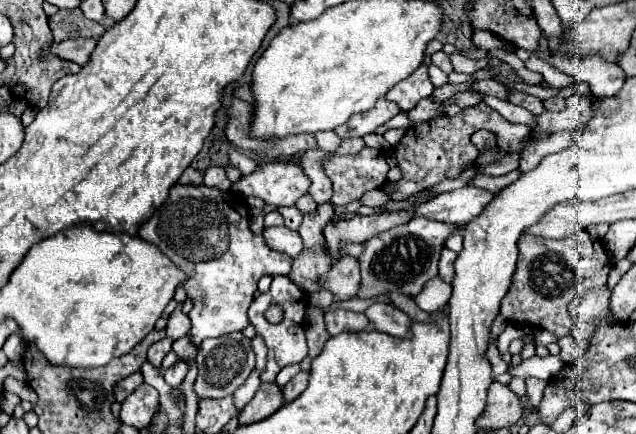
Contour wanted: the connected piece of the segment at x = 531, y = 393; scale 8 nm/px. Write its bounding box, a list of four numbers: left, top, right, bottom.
[526,378,546,408]

